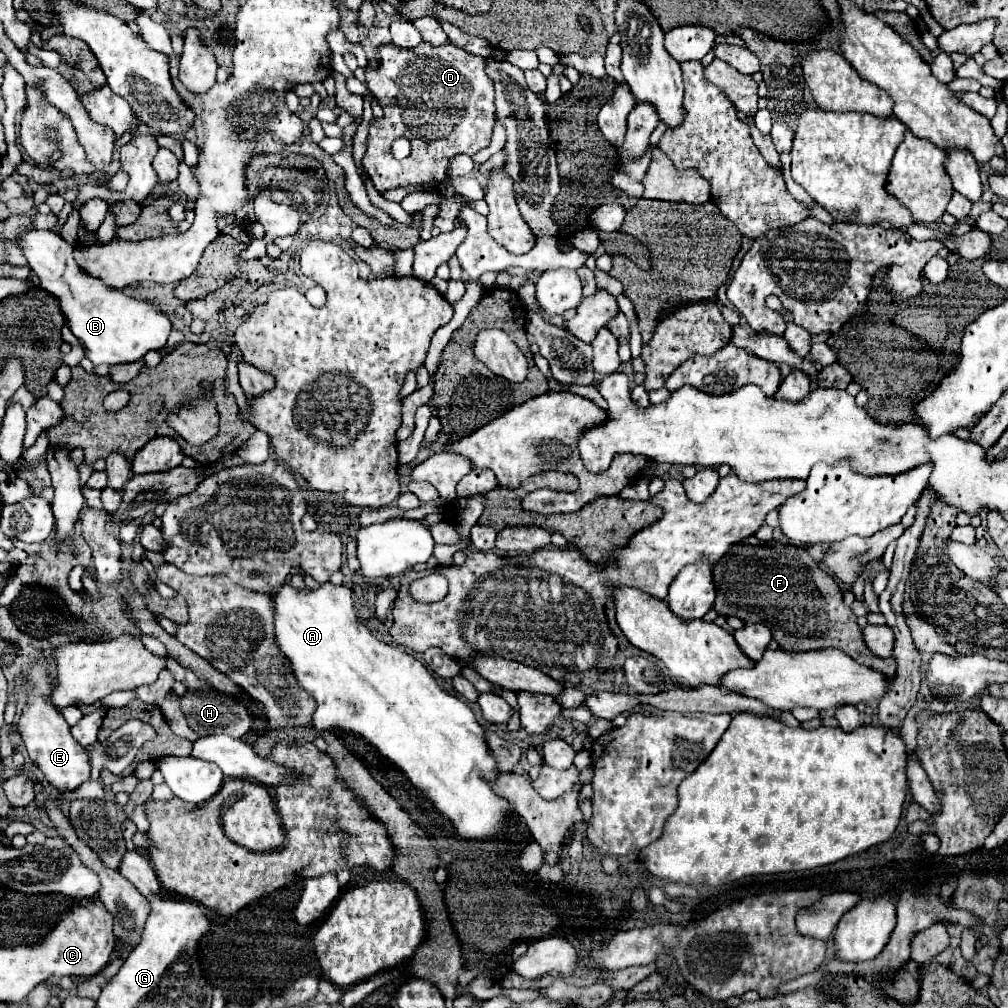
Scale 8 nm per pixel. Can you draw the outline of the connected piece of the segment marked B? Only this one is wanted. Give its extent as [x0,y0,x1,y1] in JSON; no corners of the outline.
[17,230,169,364]

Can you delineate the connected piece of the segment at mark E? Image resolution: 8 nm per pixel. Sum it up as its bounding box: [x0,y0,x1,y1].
[17,652,89,792]

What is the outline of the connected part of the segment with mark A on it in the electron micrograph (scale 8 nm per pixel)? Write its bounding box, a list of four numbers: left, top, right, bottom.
[269,580,525,840]

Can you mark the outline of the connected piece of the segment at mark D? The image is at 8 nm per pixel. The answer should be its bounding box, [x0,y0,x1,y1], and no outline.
[363,42,495,192]

